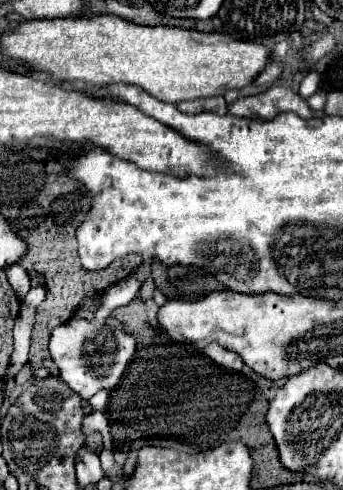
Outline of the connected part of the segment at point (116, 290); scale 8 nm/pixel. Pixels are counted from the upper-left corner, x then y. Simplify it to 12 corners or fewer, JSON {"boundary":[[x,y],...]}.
{"boundary":[[136,278],[116,282],[102,294],[94,318],[108,318],[116,306],[124,306],[142,282]]}

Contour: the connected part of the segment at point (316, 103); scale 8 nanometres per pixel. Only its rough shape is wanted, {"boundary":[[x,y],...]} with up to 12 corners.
{"boundary":[[319,89],[307,100],[312,110],[321,111],[327,92]]}

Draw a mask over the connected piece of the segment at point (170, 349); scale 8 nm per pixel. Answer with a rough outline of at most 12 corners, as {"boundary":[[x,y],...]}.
{"boundary":[[196,348],[136,350],[106,416],[114,446],[272,442],[252,380]]}

